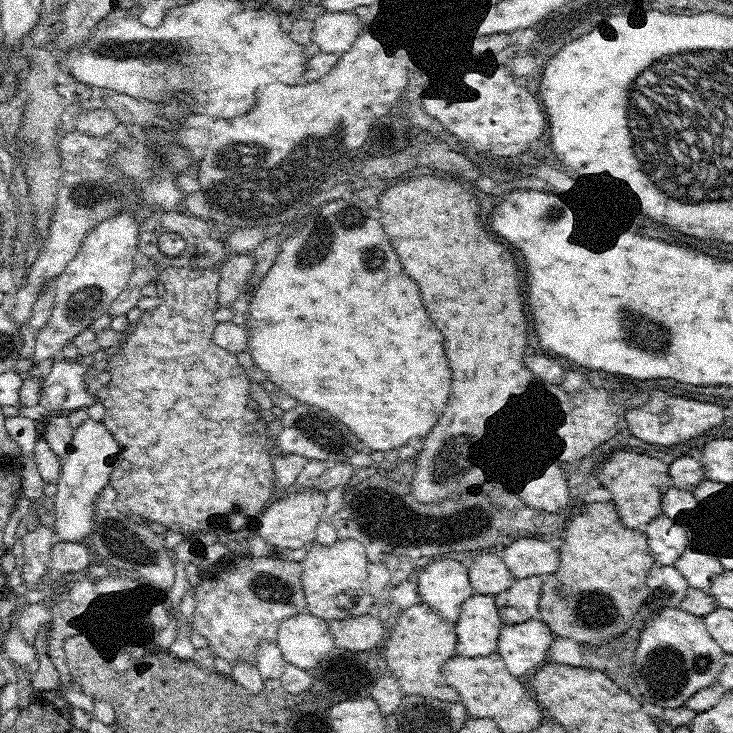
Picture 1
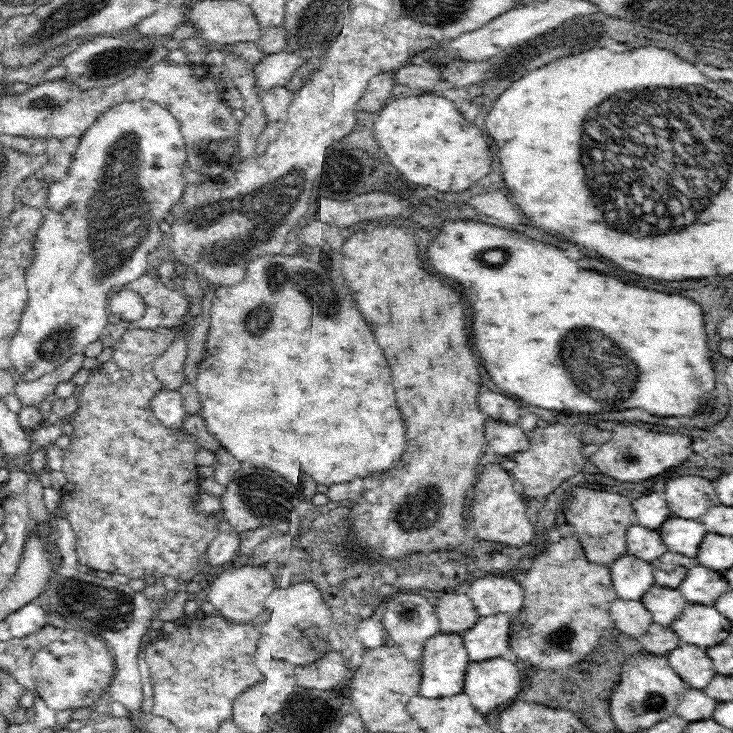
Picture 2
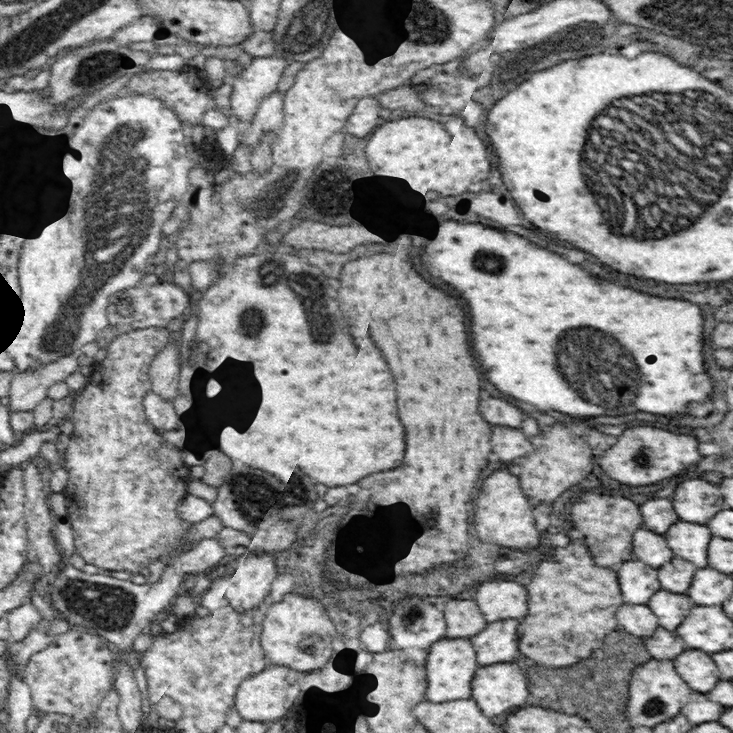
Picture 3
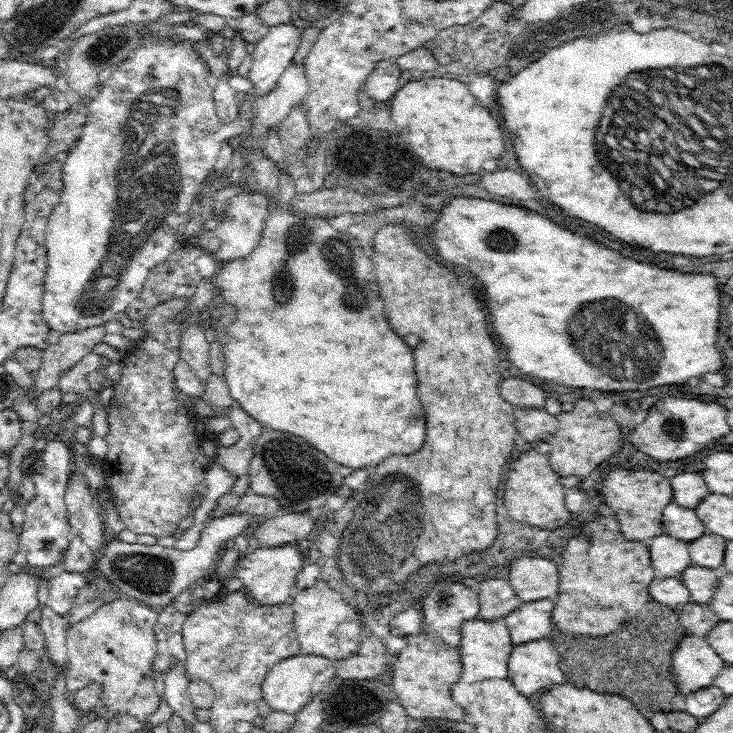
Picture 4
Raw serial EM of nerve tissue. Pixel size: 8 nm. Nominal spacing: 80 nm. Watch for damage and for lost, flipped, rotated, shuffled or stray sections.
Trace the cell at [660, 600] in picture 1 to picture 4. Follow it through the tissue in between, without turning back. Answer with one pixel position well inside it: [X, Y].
[671, 595]

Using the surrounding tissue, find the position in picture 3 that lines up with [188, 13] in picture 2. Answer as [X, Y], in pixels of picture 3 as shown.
[185, 11]

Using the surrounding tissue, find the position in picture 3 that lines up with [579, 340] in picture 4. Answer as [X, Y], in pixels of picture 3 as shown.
[556, 365]

